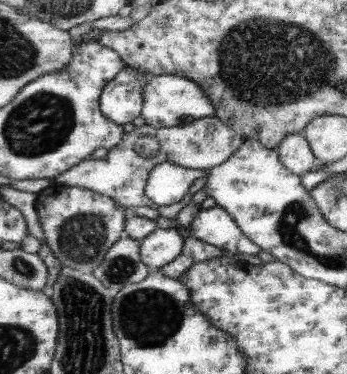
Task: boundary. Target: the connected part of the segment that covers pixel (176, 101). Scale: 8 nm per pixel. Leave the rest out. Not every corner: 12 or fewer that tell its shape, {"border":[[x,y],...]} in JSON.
{"border":[[151,75],[141,114],[156,128],[216,116],[205,89]]}

